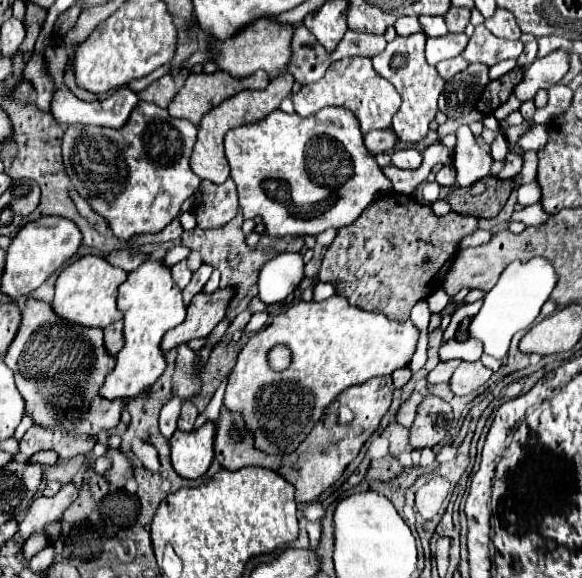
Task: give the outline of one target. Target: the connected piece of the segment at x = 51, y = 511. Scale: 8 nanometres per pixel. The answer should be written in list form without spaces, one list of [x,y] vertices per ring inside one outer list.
[[[74,483],[64,485],[54,497],[36,497],[20,523],[20,533],[22,537],[30,537],[34,529],[44,529],[44,525],[54,523],[62,517],[62,513],[70,507],[70,503],[76,501],[80,489]]]

